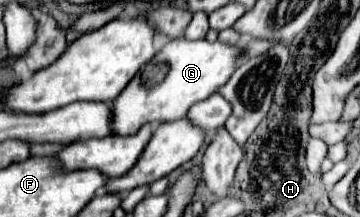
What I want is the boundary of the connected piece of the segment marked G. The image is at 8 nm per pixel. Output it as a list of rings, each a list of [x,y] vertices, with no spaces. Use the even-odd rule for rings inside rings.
[[[206,39],[200,41],[168,41],[156,55],[154,61],[148,61],[130,85],[116,97],[114,103],[110,103],[110,109],[114,109],[114,133],[130,135],[138,133],[138,129],[146,123],[166,123],[184,119],[188,109],[216,93],[218,87],[222,87],[234,69],[240,65],[240,47],[224,45],[220,41],[208,43]],[[170,63],[170,71],[168,71]]]

